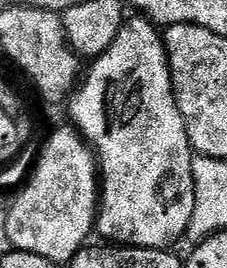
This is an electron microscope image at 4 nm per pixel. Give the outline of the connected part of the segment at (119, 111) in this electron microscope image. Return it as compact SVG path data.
M132 17L125 21L122 32L118 32L118 40L114 40L114 44L110 44L110 48L106 48L106 52L102 52L99 58L89 65L92 66L89 70L87 67L82 81L77 85L70 98L70 107L72 106L70 122L79 131L83 140L95 151L96 160L99 163L99 210L96 213L95 233L97 235L100 233L104 237L101 239L112 244L134 246L141 250L166 250L175 247L175 242L187 235L190 228L190 216L194 214L194 172L192 171L194 151L188 139L184 117L178 108L176 93L172 87L168 49L164 47L161 31L151 18Z

